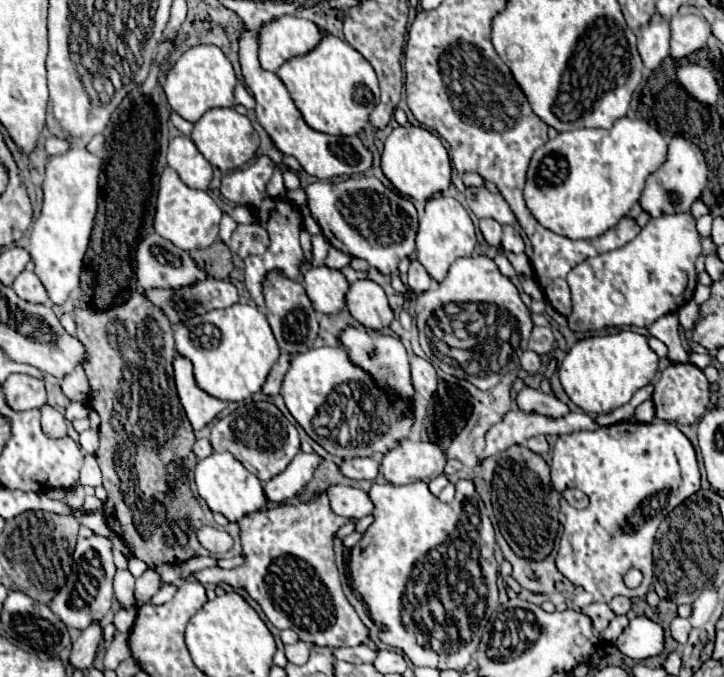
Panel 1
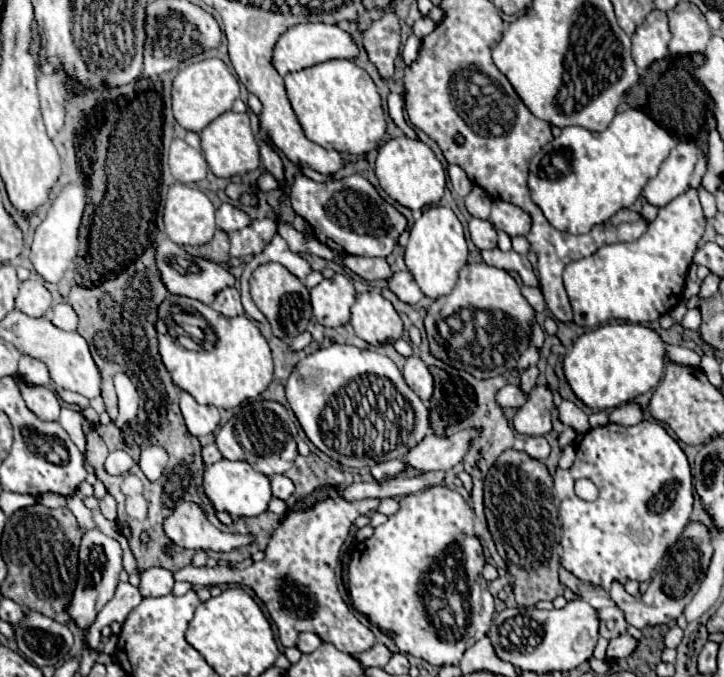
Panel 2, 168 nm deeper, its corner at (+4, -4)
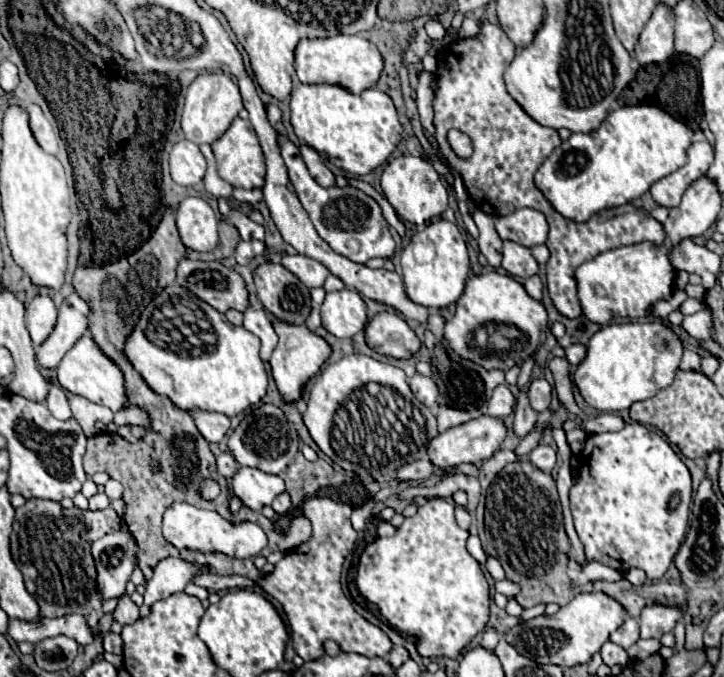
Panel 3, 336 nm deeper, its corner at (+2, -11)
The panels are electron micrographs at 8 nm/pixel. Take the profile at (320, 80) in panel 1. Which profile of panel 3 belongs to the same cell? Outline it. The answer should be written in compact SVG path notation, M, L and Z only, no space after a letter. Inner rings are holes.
M297 85L291 91L291 125L297 133L297 137L311 145L313 149L317 149L329 163L337 165L339 169L353 173L353 175L367 175L371 173L375 167L379 167L381 163L387 161L387 157L393 153L393 149L397 147L397 143L401 141L401 123L397 119L397 111L393 107L393 101L387 93L371 87L365 89L361 95L353 95L351 91L347 91L341 85Z

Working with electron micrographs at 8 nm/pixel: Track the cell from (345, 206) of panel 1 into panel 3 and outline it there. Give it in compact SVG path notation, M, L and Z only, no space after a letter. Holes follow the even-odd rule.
M279 137L279 147L281 147L281 155L285 159L285 165L289 169L289 179L297 191L297 197L303 205L303 209L307 211L309 219L315 225L315 231L319 233L319 237L329 243L329 247L339 253L345 255L347 259L355 261L355 263L365 263L367 259L373 257L383 257L389 259L395 253L395 241L391 237L389 225L381 213L379 203L365 195L363 191L359 191L353 185L347 187L321 187L307 171L297 145L293 145L289 139Z

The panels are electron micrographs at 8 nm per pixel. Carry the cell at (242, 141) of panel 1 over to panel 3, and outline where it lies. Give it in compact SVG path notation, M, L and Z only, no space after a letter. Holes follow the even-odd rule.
M237 117L231 123L231 127L215 143L211 143L211 149L213 149L215 159L217 159L219 175L227 183L231 183L233 187L243 187L243 189L263 187L263 183L265 183L265 159L263 159L263 151L261 151L261 145L257 141L257 135L255 135L249 121Z

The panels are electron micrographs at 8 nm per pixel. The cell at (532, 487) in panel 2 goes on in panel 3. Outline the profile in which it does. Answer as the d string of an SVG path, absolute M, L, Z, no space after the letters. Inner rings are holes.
M529 461L509 463L493 479L487 499L485 527L491 533L495 557L503 565L507 579L521 585L517 597L519 605L523 609L537 603L567 605L571 601L571 589L563 589L563 579L567 577L569 539L563 529L563 515L553 477L539 471Z

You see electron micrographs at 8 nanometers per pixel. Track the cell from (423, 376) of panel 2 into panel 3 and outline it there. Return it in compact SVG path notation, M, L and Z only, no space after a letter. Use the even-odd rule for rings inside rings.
M415 373L411 379L409 379L409 387L413 391L413 395L425 405L425 407L435 407L437 405L437 385L431 377L425 377L421 373Z

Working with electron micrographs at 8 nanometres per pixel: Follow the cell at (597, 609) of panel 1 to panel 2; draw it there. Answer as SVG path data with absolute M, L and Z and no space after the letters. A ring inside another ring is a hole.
M613 604L613 606L607 606L607 608L601 608L601 610L599 610L599 620L601 620L599 634L601 634L605 640L611 640L611 638L627 632L625 614L623 614L615 604Z

